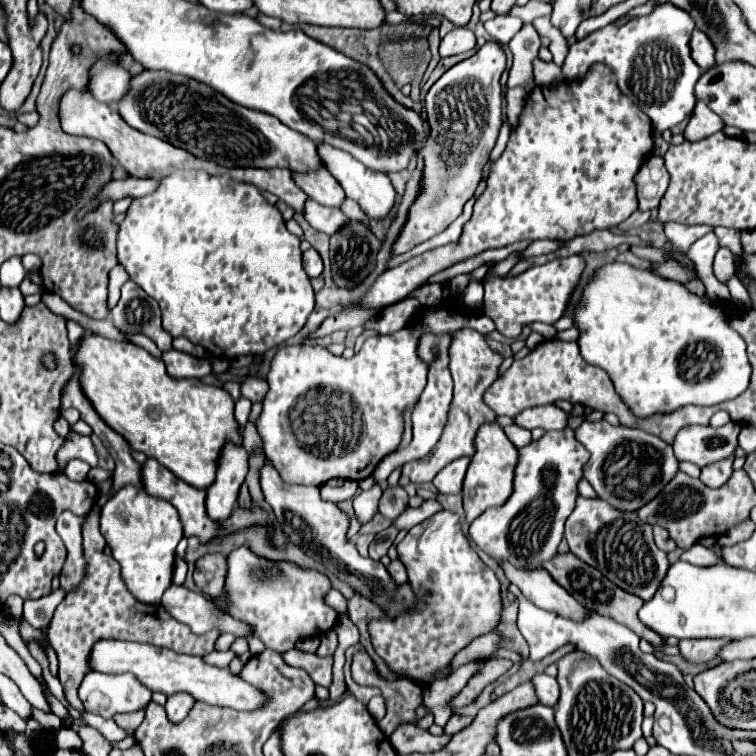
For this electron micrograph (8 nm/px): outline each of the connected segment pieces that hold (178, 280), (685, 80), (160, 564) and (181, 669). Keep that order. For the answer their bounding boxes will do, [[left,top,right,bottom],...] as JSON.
[[117,170,315,358],[561,2,701,132],[101,486,183,604],[89,640,265,710]]

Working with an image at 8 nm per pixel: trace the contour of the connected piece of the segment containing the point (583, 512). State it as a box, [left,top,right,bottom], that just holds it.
[565,496,669,600]

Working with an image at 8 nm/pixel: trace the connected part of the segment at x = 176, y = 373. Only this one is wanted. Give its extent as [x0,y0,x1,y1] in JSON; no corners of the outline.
[161,350,211,378]

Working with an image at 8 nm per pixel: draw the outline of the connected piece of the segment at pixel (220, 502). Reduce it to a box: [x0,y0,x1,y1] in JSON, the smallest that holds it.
[205,444,247,522]

